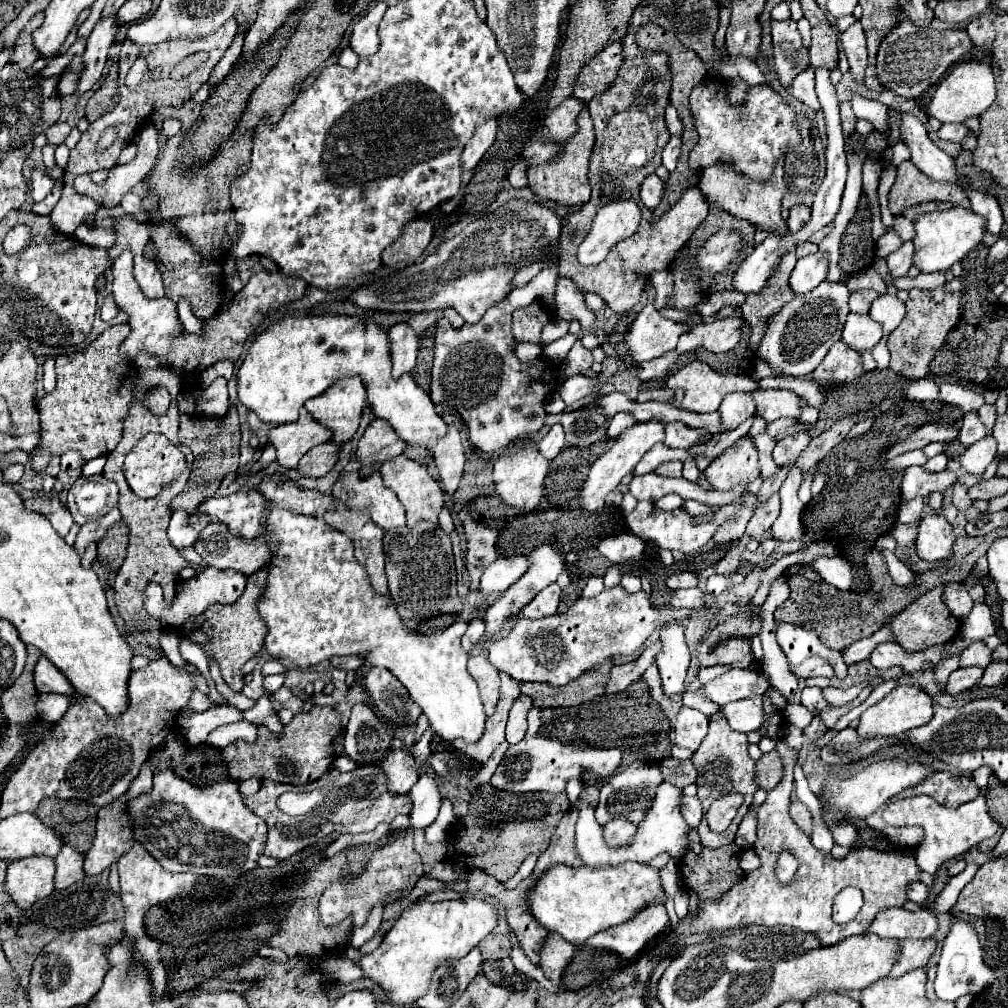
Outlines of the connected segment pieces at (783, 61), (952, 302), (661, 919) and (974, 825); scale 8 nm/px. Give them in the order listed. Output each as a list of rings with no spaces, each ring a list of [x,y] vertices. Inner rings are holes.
[[[774,21],[772,23],[772,51],[774,67],[780,83],[788,89],[794,77],[810,67],[808,49],[802,49],[802,37],[796,29],[796,21]]]
[[[958,279],[944,285],[944,301],[932,301],[930,291],[926,289],[912,289],[906,301],[906,317],[904,321],[888,335],[888,349],[892,355],[890,369],[912,379],[922,379],[928,373],[928,365],[934,359],[936,351],[944,345],[948,331],[960,319],[960,297],[962,297],[962,283]]]
[[[656,899],[654,903],[648,903],[644,909],[640,909],[632,919],[596,933],[586,941],[586,945],[596,949],[612,949],[624,959],[632,959],[666,925],[668,925],[668,911],[664,903]]]
[[[928,795],[896,799],[886,805],[884,821],[896,827],[920,825],[924,829],[924,839],[918,845],[918,853],[916,853],[916,865],[920,867],[920,871],[926,871],[930,875],[934,875],[938,867],[944,865],[946,861],[964,855],[980,841],[990,839],[1000,827],[996,825],[996,821],[992,821],[992,817],[988,817],[984,795],[978,795],[976,799],[960,805],[958,809],[944,809],[942,805],[936,805],[936,801],[932,801],[932,797]]]

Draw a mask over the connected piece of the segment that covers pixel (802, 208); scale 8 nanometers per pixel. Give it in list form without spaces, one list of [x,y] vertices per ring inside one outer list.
[[[794,205],[794,207],[790,209],[788,229],[794,233],[794,231],[798,231],[800,227],[804,227],[804,225],[810,221],[810,213],[812,213],[810,207],[806,207],[806,205]]]

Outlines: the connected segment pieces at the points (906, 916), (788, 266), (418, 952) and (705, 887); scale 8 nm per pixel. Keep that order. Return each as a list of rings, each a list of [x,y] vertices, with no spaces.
[[[892,907],[878,913],[866,933],[894,939],[924,939],[936,935],[936,925],[936,915],[928,909],[918,909],[912,913],[906,909]]]
[[[788,253],[784,257],[780,269],[772,277],[772,281],[768,281],[768,285],[764,287],[764,293],[746,295],[746,303],[740,305],[742,313],[744,313],[744,319],[752,327],[752,335],[750,335],[752,351],[756,351],[756,347],[760,343],[760,337],[764,335],[766,317],[780,311],[780,307],[786,305],[788,301],[792,301],[792,297],[794,297],[794,293],[788,289],[788,277],[790,277],[794,265],[796,265],[796,255]]]
[[[468,897],[440,903],[422,901],[402,913],[378,949],[362,955],[358,949],[348,945],[342,957],[354,961],[366,979],[374,981],[384,993],[388,993],[390,1003],[414,1005],[428,993],[432,973],[438,969],[438,965],[442,961],[460,959],[474,949],[496,927],[496,917],[496,907],[482,899]]]
[[[732,843],[720,849],[704,849],[700,857],[688,851],[680,861],[684,887],[694,889],[700,899],[720,897],[744,877],[738,865],[740,849]]]

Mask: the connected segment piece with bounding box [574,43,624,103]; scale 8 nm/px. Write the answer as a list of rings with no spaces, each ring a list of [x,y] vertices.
[[[620,43],[608,45],[608,49],[600,51],[588,65],[584,65],[580,81],[576,81],[574,97],[588,103],[592,97],[606,91],[614,83],[622,61],[624,61],[622,45]]]

